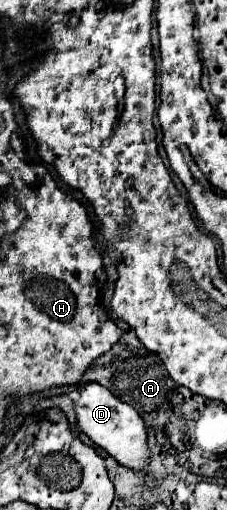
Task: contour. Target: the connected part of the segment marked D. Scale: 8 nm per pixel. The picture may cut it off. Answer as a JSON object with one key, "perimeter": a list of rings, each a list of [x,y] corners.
{"perimeter":[[[87,383],[81,393],[75,395],[75,413],[79,421],[79,429],[101,449],[105,449],[119,465],[145,471],[149,465],[149,443],[147,443],[147,427],[141,415],[119,397],[115,397],[109,389],[99,383]]]}

